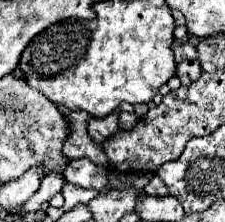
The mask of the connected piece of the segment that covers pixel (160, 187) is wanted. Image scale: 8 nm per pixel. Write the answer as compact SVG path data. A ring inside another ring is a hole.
M153 176L153 180L145 186L145 192L149 194L149 196L167 196L169 192L167 192L167 186L163 184L163 180L159 178L159 176Z

